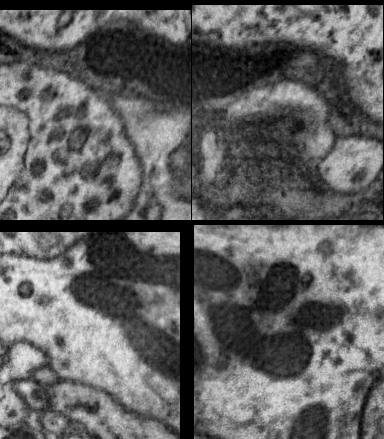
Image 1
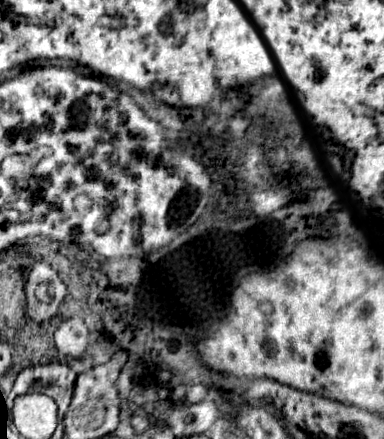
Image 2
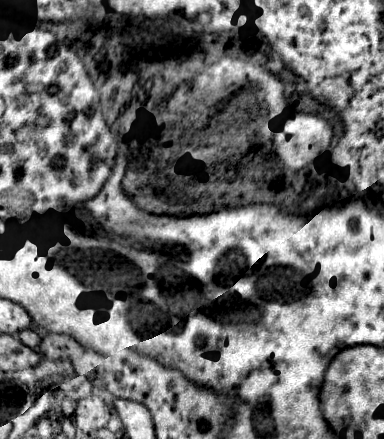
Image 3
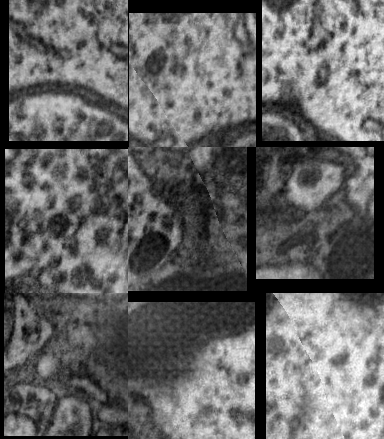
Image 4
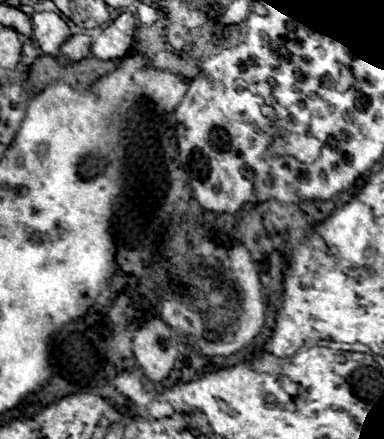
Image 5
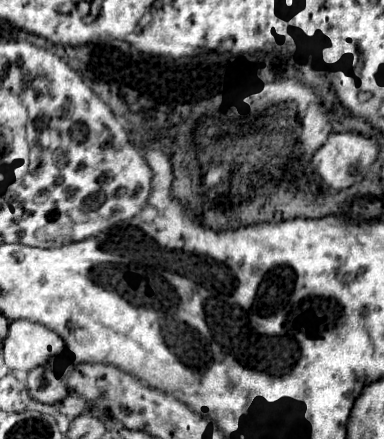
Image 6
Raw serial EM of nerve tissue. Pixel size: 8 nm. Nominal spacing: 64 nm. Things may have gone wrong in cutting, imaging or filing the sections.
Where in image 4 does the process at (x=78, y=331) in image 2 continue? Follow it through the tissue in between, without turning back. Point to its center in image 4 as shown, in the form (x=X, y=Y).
(x=47, y=367)

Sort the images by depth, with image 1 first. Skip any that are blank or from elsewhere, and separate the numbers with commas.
1, 6, 3, 5, 4, 2

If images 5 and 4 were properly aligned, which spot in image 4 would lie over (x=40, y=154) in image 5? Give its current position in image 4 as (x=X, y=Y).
(x=212, y=413)

